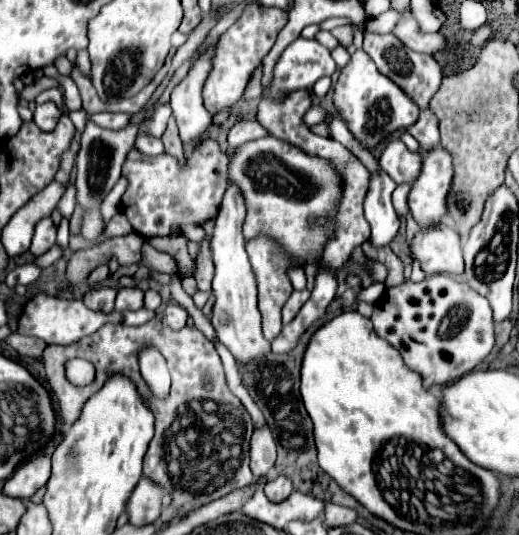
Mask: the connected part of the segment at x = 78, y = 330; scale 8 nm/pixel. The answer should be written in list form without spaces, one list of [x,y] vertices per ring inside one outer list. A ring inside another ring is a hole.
[[[35,297],[29,299],[23,307],[23,313],[19,317],[19,333],[39,337],[47,341],[49,345],[71,345],[79,341],[85,335],[95,333],[103,323],[123,323],[123,325],[143,325],[155,317],[155,311],[139,309],[135,311],[121,311],[121,313],[111,313],[111,315],[99,315],[91,309],[85,307],[83,301],[67,301],[67,299],[49,299],[49,297]]]

